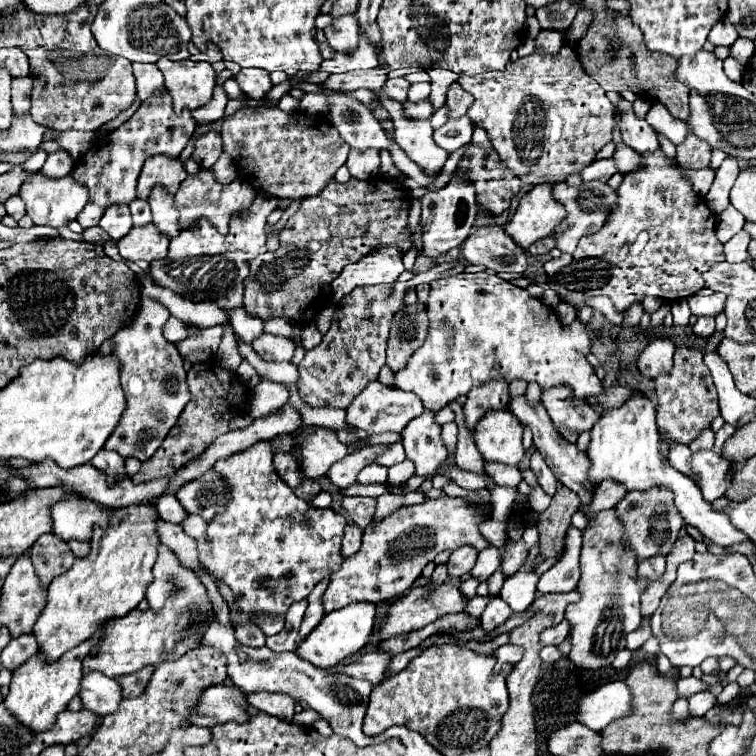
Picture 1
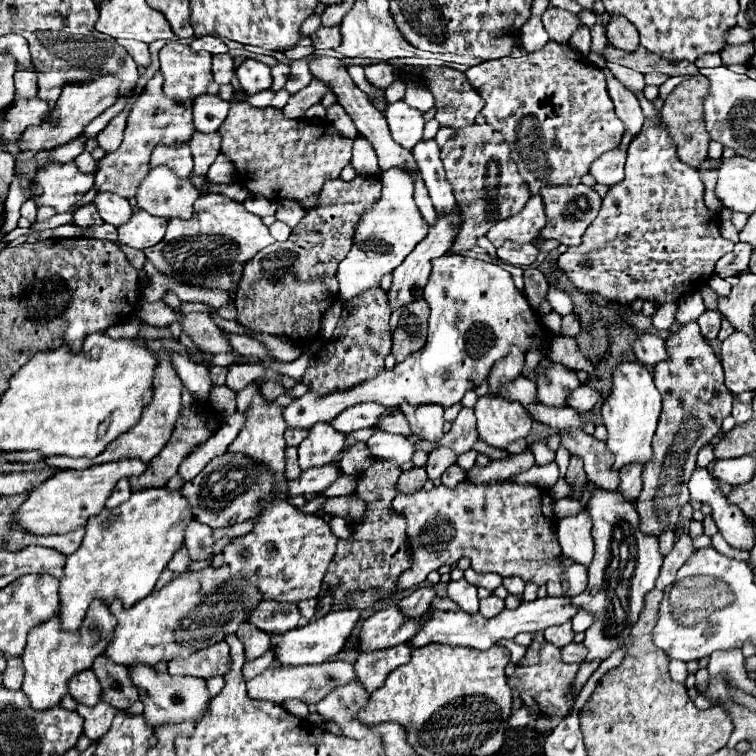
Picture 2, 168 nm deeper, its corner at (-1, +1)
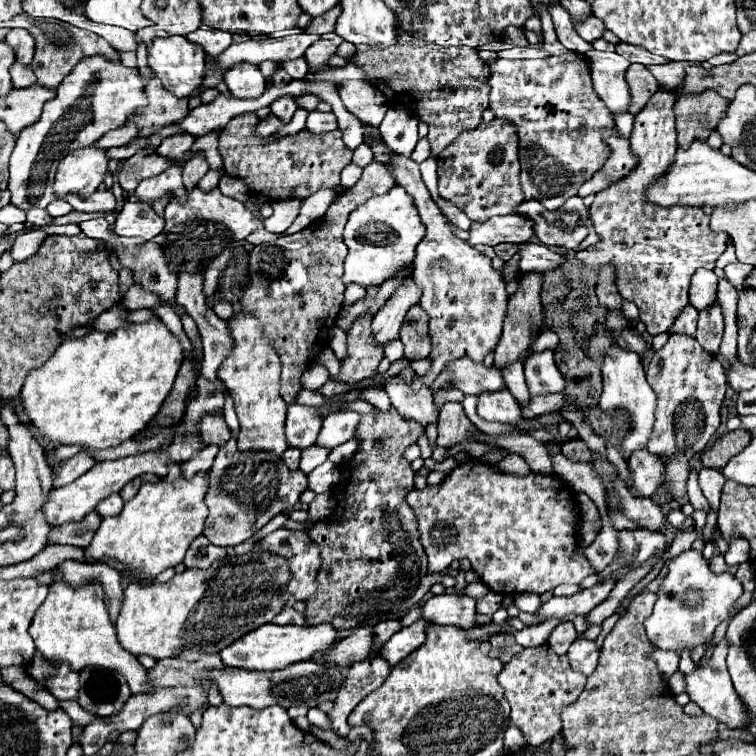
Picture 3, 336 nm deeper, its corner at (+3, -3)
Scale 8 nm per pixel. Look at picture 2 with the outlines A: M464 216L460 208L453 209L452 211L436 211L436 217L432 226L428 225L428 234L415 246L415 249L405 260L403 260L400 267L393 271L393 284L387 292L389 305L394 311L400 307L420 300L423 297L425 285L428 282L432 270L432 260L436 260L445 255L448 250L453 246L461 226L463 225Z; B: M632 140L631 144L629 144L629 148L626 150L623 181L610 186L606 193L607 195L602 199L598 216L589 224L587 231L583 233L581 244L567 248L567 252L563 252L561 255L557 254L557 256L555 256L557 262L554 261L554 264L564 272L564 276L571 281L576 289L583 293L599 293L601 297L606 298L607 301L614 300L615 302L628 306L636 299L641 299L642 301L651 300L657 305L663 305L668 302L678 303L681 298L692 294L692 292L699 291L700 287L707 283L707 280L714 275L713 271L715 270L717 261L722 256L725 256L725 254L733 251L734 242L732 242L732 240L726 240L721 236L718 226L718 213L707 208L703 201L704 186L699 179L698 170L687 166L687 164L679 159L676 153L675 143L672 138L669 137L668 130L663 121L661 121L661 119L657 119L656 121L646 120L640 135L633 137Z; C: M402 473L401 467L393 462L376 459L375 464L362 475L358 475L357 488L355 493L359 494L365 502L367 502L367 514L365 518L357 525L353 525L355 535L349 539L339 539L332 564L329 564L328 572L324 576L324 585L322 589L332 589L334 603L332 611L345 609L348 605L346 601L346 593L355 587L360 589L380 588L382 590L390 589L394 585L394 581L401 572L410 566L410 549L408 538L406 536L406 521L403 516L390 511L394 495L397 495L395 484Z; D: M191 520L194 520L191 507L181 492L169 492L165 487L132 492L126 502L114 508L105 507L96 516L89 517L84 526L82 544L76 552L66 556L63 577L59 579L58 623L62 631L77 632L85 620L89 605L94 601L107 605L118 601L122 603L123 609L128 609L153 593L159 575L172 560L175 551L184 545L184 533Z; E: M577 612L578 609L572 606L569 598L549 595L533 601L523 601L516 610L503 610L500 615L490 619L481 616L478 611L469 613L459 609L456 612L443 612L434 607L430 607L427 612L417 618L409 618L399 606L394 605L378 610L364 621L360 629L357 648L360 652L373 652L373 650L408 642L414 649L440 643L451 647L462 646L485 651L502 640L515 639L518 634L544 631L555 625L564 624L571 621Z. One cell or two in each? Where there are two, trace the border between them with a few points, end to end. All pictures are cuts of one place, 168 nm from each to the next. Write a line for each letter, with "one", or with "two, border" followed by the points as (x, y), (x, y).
A: one
B: one
C: one
D: one
E: two, border (434, 609), (420, 630), (408, 642)

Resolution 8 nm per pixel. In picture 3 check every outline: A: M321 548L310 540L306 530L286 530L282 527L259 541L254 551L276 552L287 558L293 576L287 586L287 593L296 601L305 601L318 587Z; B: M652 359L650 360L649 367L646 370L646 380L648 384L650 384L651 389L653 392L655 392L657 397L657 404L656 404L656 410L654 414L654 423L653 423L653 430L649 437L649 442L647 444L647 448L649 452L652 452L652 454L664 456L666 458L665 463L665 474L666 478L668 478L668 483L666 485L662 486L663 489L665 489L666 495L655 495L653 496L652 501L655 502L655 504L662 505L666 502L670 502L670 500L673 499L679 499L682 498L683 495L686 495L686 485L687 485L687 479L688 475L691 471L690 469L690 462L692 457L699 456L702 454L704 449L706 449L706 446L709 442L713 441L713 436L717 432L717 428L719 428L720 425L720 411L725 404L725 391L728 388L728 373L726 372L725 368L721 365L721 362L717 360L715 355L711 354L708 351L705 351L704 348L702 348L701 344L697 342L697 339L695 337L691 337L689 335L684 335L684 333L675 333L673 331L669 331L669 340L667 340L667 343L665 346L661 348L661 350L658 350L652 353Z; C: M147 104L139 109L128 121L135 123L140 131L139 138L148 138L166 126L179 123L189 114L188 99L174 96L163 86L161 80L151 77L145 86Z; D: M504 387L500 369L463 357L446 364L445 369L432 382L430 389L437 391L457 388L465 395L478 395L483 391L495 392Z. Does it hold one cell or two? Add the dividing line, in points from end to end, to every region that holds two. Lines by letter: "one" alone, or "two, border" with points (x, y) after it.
A: one
B: one
C: one
D: one

